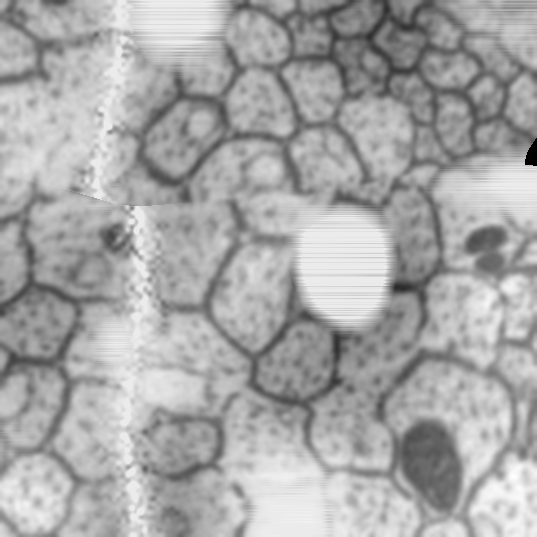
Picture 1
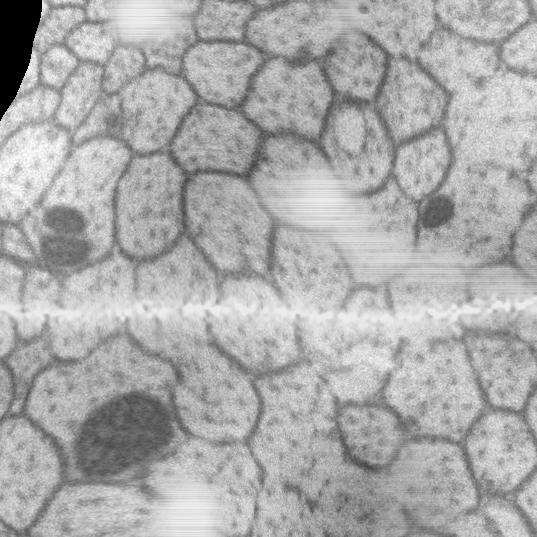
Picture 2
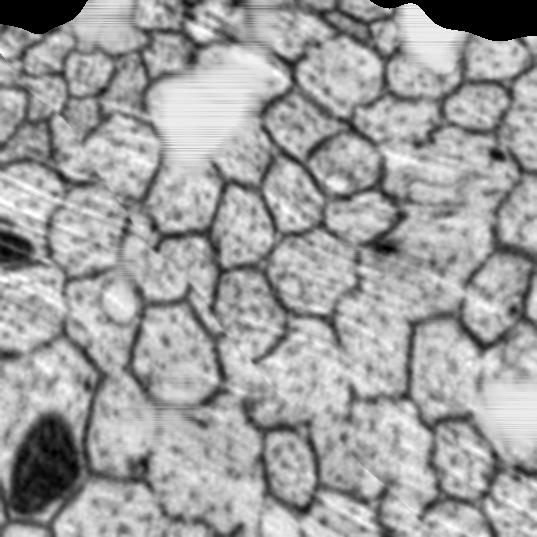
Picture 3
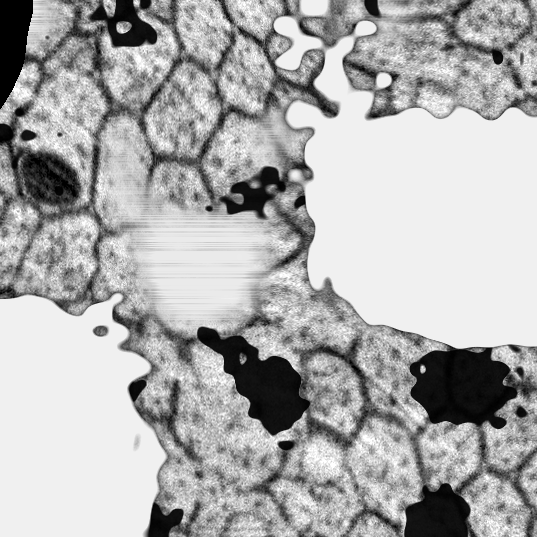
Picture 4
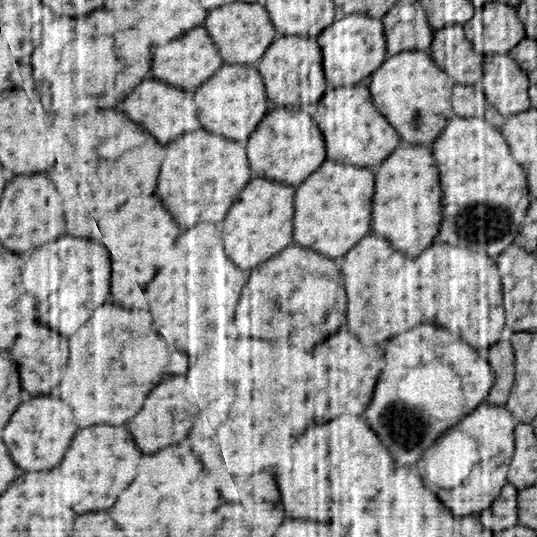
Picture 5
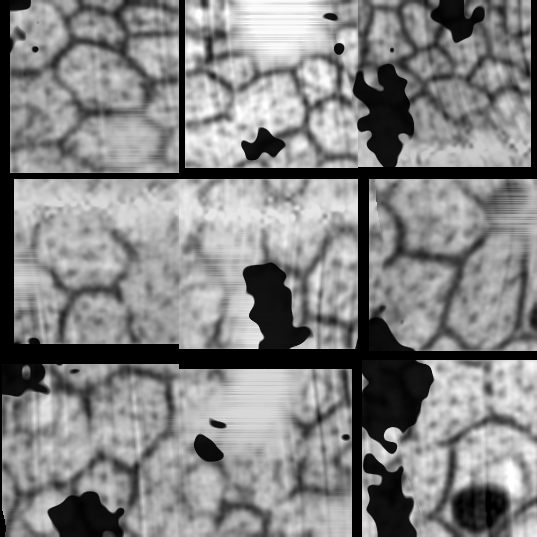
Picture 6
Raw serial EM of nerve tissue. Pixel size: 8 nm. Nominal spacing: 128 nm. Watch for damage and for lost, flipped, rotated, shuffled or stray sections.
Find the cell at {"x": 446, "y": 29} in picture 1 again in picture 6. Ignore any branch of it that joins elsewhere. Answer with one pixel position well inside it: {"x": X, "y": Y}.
{"x": 495, "y": 74}

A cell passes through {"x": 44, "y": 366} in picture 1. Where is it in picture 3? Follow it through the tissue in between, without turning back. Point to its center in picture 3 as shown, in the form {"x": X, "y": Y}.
{"x": 462, "y": 464}

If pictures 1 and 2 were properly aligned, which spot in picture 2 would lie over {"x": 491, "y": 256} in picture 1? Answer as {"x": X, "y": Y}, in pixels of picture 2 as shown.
{"x": 56, "y": 242}

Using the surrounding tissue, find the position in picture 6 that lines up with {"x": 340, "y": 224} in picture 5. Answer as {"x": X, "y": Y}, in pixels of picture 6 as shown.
{"x": 413, "y": 320}

